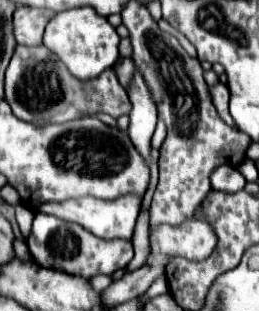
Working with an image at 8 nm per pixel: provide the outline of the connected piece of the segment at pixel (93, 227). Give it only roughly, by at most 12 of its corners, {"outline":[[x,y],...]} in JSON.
{"outline":[[74,198],[38,212],[106,240],[134,234],[140,200]]}

